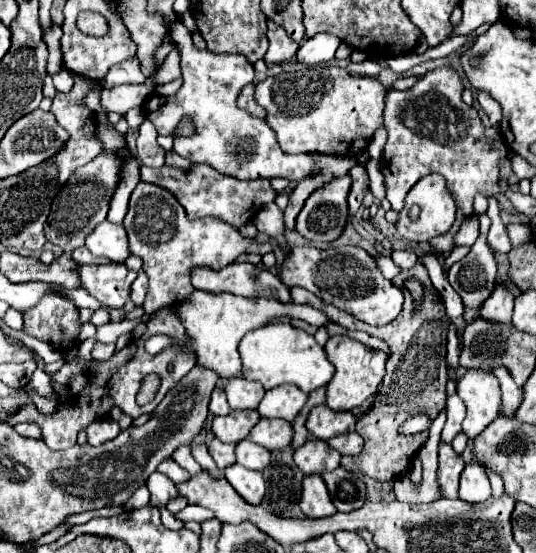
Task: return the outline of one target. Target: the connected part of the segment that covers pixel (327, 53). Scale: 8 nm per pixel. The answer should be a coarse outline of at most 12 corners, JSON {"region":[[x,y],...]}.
{"region":[[317,34],[299,46],[297,62],[329,62],[341,40]]}

